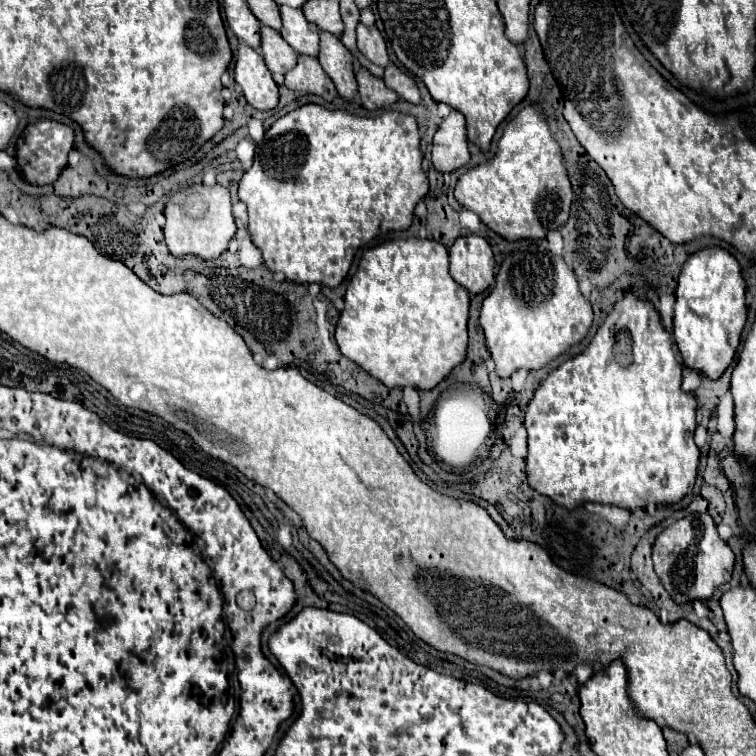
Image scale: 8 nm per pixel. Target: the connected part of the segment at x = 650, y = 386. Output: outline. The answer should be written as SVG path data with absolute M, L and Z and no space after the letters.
M626 290L624 296L612 306L612 312L606 316L604 324L598 328L592 342L576 354L572 360L566 360L558 368L550 370L546 380L538 386L534 392L534 398L530 400L526 408L526 430L528 430L528 456L526 456L526 474L532 488L536 488L540 494L550 496L556 504L572 510L578 504L584 502L600 502L600 504L614 504L622 508L644 508L648 502L678 502L682 496L692 492L696 470L700 462L700 450L694 444L694 430L696 430L696 396L682 390L682 364L678 362L676 352L672 350L672 338L666 332L660 314L656 312L654 304L648 298L638 298L634 290Z

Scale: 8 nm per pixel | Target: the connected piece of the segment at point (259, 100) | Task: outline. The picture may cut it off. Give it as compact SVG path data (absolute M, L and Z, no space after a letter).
M238 44L236 82L242 86L244 98L258 110L272 110L278 104L278 86L268 72L264 58L248 44Z

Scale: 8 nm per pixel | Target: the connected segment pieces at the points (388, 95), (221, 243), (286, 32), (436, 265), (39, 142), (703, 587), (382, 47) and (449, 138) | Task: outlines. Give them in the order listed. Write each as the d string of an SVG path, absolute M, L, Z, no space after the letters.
M360 68L356 72L356 80L358 80L358 90L360 90L360 98L362 98L362 106L368 110L380 110L384 106L390 106L398 100L396 92L392 92L382 78L370 74L366 68Z
M192 184L188 188L170 194L164 208L164 216L166 216L166 226L164 226L166 244L168 250L178 258L186 254L196 254L204 260L216 258L228 248L230 238L236 234L230 192L226 186L220 184L214 186Z
M280 6L282 14L282 38L298 52L318 56L318 28L306 20L302 8Z
M398 238L364 252L356 274L348 282L344 302L346 306L336 326L336 342L340 352L384 382L388 388L414 386L430 390L466 358L468 290L458 286L450 276L448 250L436 240Z
M42 118L30 126L26 126L22 138L18 140L18 168L24 174L24 178L32 184L52 184L60 172L68 164L68 152L74 148L74 130L66 124L60 124L50 118Z
M688 514L668 526L652 546L654 570L674 602L706 600L714 588L728 582L734 568L734 552L718 536L716 524L708 514Z
M358 24L356 28L358 34L358 50L374 64L378 66L386 66L390 62L388 58L388 50L386 50L386 42L380 34L380 30L376 26L364 26Z
M450 110L448 118L442 120L440 128L434 134L432 146L432 164L438 172L452 172L464 164L468 164L468 136L466 136L466 120L458 110Z

